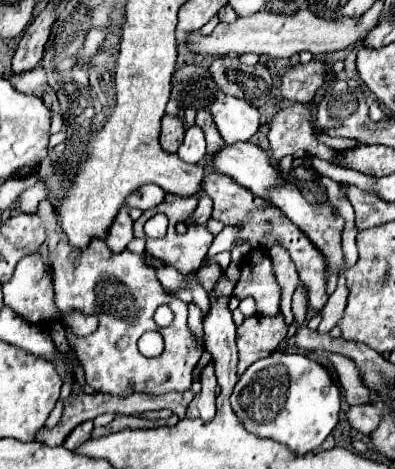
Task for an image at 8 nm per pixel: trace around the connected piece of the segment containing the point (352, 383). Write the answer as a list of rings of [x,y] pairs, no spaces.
[[[328,353],[328,361],[334,365],[338,373],[340,387],[344,389],[344,397],[348,405],[370,403],[370,395],[368,391],[364,391],[364,383],[360,379],[360,371],[356,369],[356,365],[348,357],[340,357],[336,353]]]

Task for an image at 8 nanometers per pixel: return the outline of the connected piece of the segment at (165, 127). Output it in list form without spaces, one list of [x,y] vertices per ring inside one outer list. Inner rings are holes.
[[[164,115],[162,119],[162,133],[160,133],[160,145],[166,153],[176,153],[180,143],[184,139],[184,127],[178,117]]]

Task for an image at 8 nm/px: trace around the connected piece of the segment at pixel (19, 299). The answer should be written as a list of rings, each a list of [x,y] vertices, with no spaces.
[[[38,253],[18,261],[12,279],[2,285],[2,293],[4,293],[4,303],[12,307],[20,317],[28,319],[28,323],[48,323],[52,319],[60,319],[60,311],[54,305],[52,277],[46,273],[46,267]]]

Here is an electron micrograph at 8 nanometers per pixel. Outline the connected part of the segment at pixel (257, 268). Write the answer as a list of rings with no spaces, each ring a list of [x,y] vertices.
[[[264,253],[262,257],[248,257],[242,261],[240,279],[236,283],[236,299],[252,297],[260,315],[280,313],[280,285],[274,277],[272,259]]]

